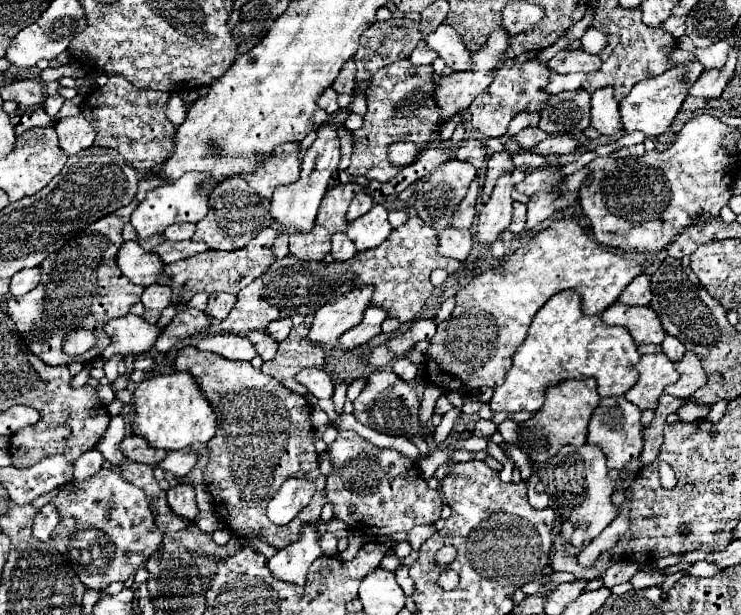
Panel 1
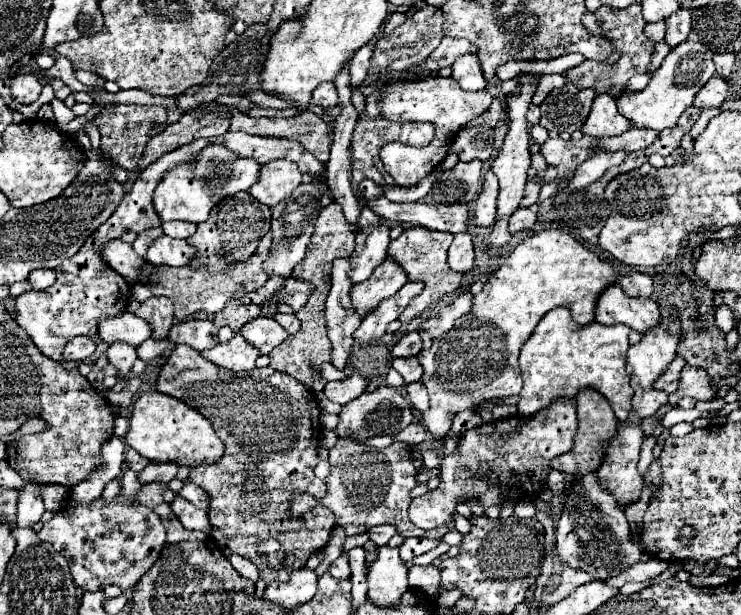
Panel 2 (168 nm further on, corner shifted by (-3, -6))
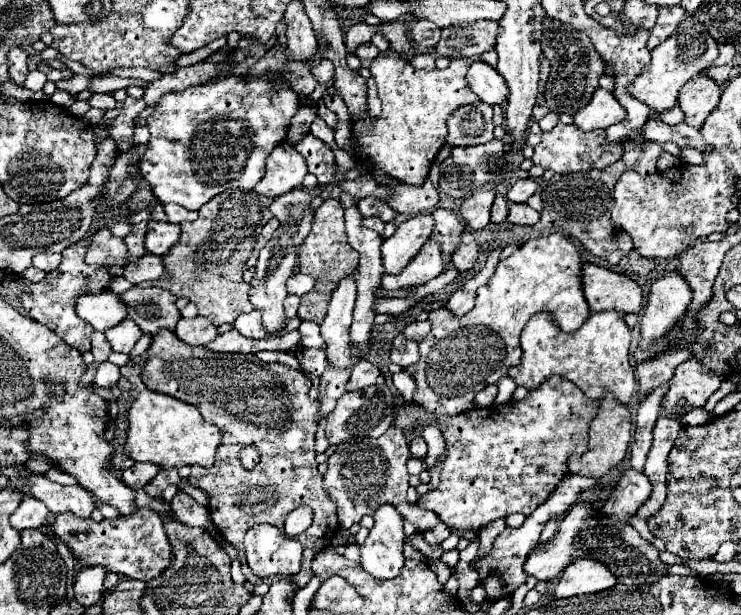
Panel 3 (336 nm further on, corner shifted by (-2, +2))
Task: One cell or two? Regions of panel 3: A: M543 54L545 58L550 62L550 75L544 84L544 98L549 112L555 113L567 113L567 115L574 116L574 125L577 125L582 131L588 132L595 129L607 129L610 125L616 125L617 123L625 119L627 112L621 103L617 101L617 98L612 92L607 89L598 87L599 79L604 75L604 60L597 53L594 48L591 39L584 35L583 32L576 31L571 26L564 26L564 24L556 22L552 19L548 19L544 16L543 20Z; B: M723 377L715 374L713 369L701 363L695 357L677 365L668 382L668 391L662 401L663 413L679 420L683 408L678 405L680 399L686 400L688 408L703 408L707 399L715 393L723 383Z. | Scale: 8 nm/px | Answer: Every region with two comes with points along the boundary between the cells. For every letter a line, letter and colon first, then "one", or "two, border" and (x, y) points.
A: two, border (598, 87), (587, 102), (574, 116)
B: one

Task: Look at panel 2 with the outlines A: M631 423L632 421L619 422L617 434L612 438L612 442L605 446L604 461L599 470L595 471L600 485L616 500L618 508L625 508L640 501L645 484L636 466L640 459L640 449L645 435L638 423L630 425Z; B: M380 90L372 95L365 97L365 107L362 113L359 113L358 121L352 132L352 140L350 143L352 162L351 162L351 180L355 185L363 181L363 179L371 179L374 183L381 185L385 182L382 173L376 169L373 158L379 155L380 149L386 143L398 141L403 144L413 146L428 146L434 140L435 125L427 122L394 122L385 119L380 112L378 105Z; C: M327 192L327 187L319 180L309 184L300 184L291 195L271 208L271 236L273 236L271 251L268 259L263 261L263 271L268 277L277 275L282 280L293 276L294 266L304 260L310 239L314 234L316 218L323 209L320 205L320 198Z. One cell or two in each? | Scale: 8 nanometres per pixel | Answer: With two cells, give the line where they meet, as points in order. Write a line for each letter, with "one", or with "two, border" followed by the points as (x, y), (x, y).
A: one
B: one
C: one

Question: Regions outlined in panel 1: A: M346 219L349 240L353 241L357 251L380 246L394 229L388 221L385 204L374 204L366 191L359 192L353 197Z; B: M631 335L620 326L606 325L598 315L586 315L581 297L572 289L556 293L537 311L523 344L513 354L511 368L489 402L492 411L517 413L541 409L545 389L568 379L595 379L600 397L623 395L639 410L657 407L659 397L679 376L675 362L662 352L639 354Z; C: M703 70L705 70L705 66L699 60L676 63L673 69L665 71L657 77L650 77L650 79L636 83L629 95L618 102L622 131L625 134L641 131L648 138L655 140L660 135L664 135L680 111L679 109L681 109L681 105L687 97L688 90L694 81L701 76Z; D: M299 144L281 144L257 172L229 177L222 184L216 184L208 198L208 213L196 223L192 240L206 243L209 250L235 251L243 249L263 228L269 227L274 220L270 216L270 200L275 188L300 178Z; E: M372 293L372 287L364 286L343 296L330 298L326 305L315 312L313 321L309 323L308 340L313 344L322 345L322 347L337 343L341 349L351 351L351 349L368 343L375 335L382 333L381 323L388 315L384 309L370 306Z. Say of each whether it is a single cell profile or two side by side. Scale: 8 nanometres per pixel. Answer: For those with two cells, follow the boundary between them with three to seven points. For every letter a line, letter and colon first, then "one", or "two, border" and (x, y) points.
A: two, border (373, 203), (369, 210), (348, 221)
B: two, border (641, 356), (635, 365), (638, 376), (624, 395)
C: one
D: two, border (242, 176), (242, 179), (252, 189), (260, 196), (269, 200)
E: two, border (370, 306), (363, 312), (360, 322), (349, 328), (337, 342)

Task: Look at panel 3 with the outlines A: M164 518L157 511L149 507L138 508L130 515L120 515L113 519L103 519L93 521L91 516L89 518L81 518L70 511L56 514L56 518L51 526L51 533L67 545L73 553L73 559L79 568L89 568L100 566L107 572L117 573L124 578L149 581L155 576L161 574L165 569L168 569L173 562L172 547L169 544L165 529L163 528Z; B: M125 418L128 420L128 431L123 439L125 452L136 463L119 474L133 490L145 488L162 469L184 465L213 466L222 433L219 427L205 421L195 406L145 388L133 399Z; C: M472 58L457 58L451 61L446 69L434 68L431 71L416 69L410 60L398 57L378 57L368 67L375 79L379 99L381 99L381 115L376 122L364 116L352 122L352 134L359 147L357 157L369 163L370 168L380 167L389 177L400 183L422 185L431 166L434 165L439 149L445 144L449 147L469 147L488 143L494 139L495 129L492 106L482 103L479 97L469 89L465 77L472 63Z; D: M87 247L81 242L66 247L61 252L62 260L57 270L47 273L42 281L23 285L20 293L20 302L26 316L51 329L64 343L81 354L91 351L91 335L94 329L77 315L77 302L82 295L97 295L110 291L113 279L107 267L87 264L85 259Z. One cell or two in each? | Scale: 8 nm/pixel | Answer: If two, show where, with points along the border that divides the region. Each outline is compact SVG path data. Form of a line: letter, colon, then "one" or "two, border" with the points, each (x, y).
A: one
B: two, border (136, 462), (153, 462), (161, 469)
C: two, border (480, 100), (471, 105), (461, 106), (446, 121), (446, 143)
D: one

